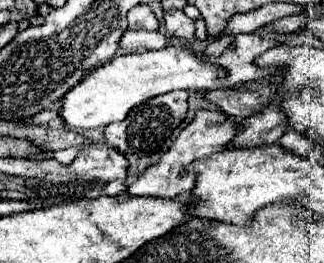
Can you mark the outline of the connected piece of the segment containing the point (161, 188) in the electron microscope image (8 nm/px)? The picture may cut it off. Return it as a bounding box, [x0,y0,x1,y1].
[129,109,239,197]

